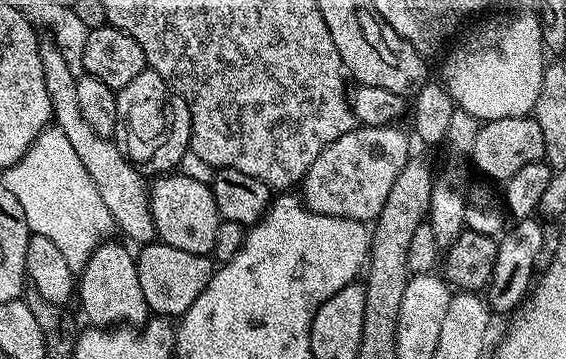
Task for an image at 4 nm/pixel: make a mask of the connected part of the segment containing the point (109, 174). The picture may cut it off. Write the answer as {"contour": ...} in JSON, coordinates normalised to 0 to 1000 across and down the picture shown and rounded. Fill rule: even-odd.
{"contour":[[[87,103],[69,111],[67,145],[78,195],[78,231],[83,240],[87,279],[92,281],[92,331],[101,362],[110,365],[136,437],[155,474],[155,487],[168,504],[170,521],[182,552],[186,579],[191,582],[203,624],[203,635],[224,657],[228,674],[240,674],[242,682],[256,682],[277,663],[274,610],[269,604],[263,513],[253,479],[233,454],[226,451],[208,401],[196,387],[177,382],[164,370],[155,343],[143,323],[141,292],[136,290],[138,267],[134,251],[136,212],[125,198],[125,187],[113,167],[113,153]]]}

